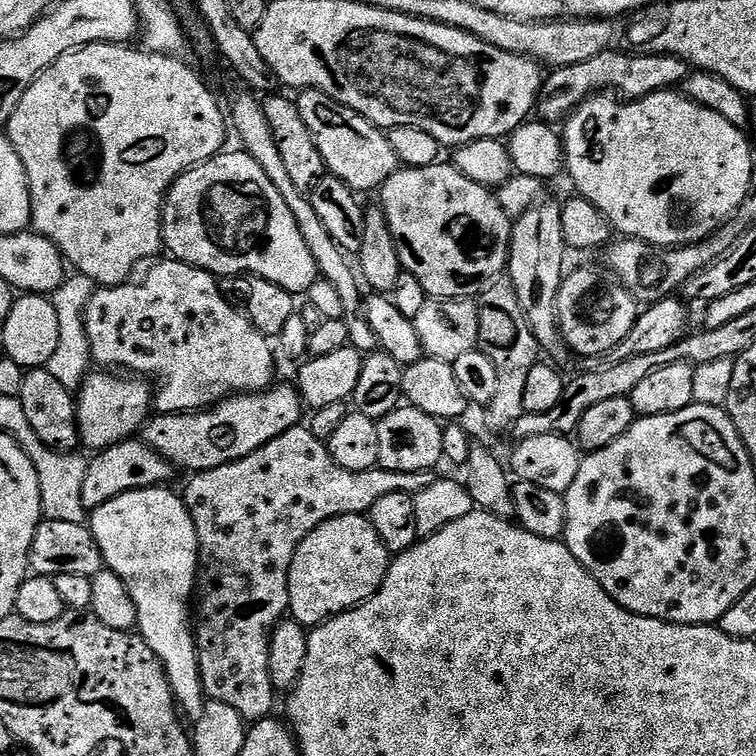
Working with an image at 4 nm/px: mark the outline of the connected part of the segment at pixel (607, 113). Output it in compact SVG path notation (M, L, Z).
M676 90L655 92L627 102L617 102L608 94L597 94L563 121L566 176L572 179L576 187L573 189L606 216L619 235L640 240L649 247L684 247L697 243L698 236L680 232L676 225L676 208L696 204L696 220L704 234L708 234L713 231L712 224L723 226L729 223L753 191L752 148L744 135L741 129L726 122L722 114L698 106Z

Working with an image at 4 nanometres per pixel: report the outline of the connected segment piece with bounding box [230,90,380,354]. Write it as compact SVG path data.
M240 90L230 108L230 122L236 126L236 132L239 138L244 141L243 149L251 154L262 170L266 171L266 176L273 182L274 188L282 195L289 206L290 212L294 215L295 222L302 233L302 238L306 241L306 246L314 256L317 271L321 277L330 281L338 295L342 299L342 310L344 311L343 320L346 322L348 331L348 342L351 347L357 348L361 354L375 352L380 348L378 338L374 338L374 330L370 330L370 322L366 322L362 311L363 295L359 277L355 269L348 264L347 255L343 249L339 248L332 238L329 231L322 225L321 219L318 218L317 211L314 210L311 199L302 193L294 182L291 181L290 174L287 173L287 167L283 164L282 154L278 151L277 143L274 142L274 136L270 131L269 122L266 121L263 103L259 97L248 90Z

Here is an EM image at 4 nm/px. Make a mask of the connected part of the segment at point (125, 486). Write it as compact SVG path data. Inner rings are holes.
M143 439L123 440L120 444L111 444L95 453L96 457L88 460L86 482L82 482L82 502L85 509L91 510L110 502L110 498L118 498L118 494L126 494L130 490L158 488L169 483L174 465L153 451Z

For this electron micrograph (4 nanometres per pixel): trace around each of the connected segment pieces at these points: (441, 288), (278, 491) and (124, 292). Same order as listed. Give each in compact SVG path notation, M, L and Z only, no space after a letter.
M437 162L430 166L422 166L421 168L406 168L401 167L392 175L384 184L384 187L379 189L378 201L379 207L386 214L386 222L390 226L390 234L396 243L398 250L398 258L400 259L401 269L405 273L408 272L428 291L429 297L438 300L462 300L465 298L479 297L481 292L488 289L489 284L497 283L505 275L508 267L508 255L512 249L512 225L513 217L506 214L506 210L500 204L500 197L493 189L484 188L478 182L470 182L470 178L466 178L460 171L456 169L455 163Z
M297 426L286 430L286 434L278 434L274 442L266 442L266 446L246 454L246 458L195 473L182 491L182 499L188 507L200 543L194 631L205 697L226 702L226 706L238 710L246 722L269 719L277 696L268 669L270 638L288 612L288 575L298 546L327 520L336 516L367 514L374 502L385 494L415 494L430 486L433 479L431 471L391 472L379 466L361 472L342 470L342 466L338 466L328 453L327 443L314 438L308 426Z
M175 258L164 259L149 263L140 280L132 278L127 284L116 284L113 288L97 287L84 311L93 361L104 370L123 370L140 378L151 378L157 413L207 410L233 394L251 394L271 388L276 360L268 345L271 344L269 337L260 333L224 295L221 281L211 272Z

